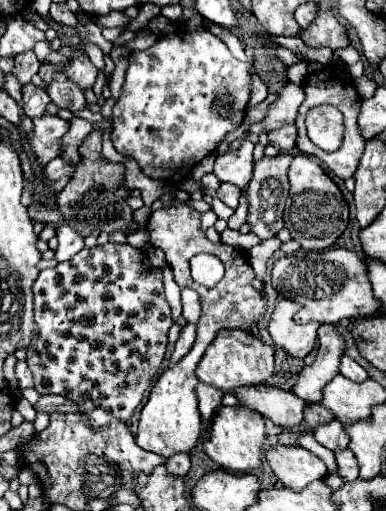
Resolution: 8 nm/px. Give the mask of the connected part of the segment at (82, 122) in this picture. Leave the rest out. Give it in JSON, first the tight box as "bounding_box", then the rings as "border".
{"bounding_box":[62,117,92,157],"border":[[[74,117],[74,121],[70,123],[70,131],[66,133],[66,147],[62,151],[62,155],[66,157],[76,157],[78,155],[78,145],[84,141],[84,137],[92,131],[92,123],[88,119],[80,119]]]}

